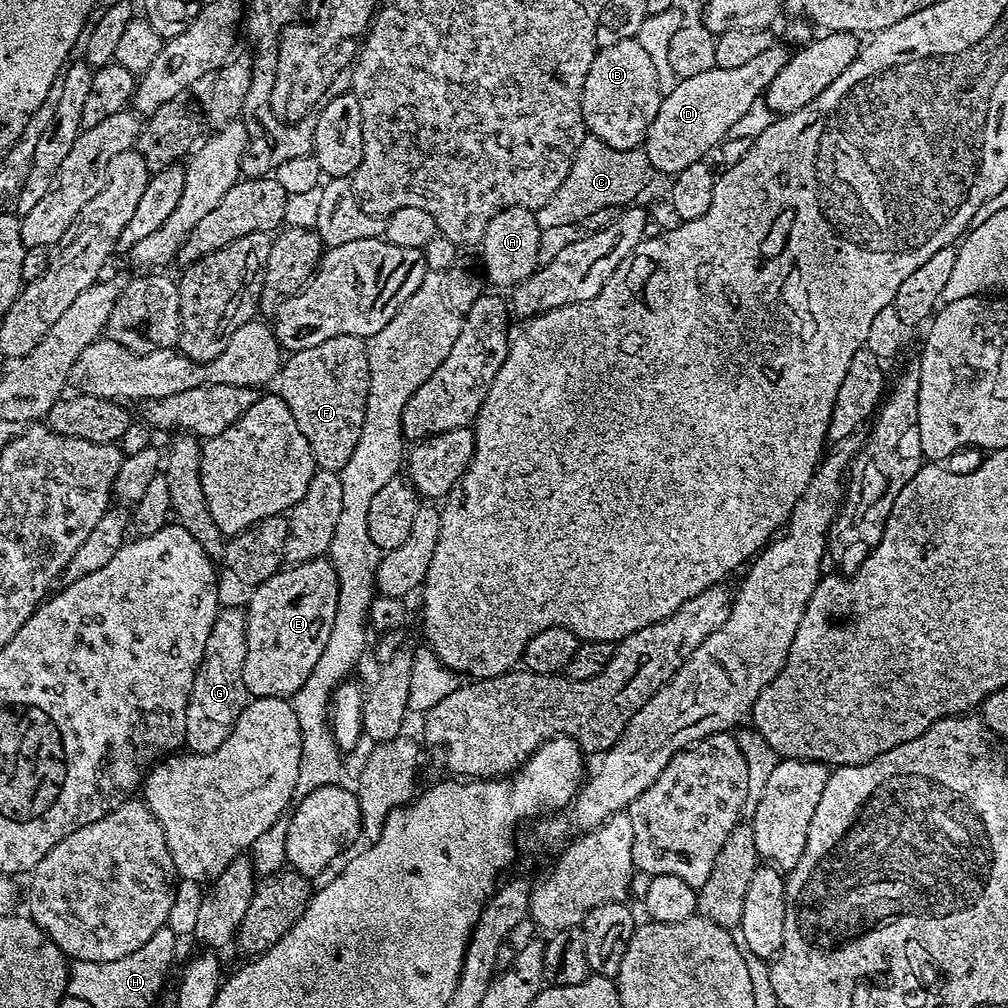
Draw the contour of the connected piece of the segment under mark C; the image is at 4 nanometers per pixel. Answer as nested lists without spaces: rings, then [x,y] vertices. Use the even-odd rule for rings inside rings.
[[[585,135],[584,141],[572,159],[570,174],[566,182],[554,190],[554,198],[546,206],[535,209],[536,221],[540,229],[550,226],[583,225],[584,219],[602,206],[628,206],[635,196],[640,196],[654,179],[650,158],[639,147],[628,150],[611,149],[598,138]]]

